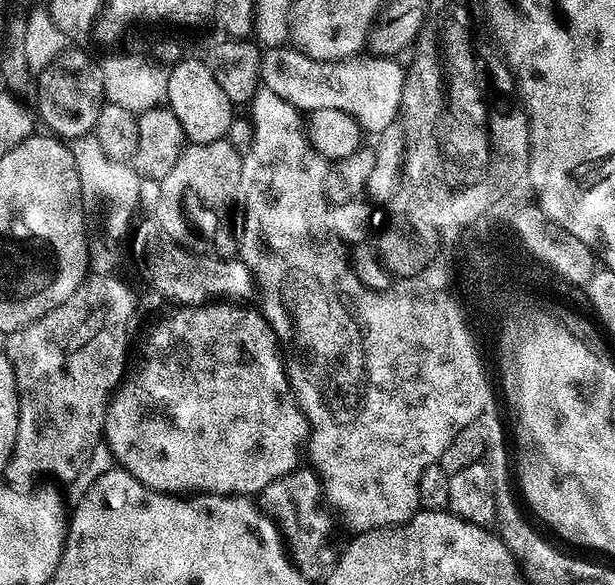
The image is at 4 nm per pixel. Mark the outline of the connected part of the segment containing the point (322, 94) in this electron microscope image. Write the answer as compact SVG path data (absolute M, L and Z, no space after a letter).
M291 45L267 47L260 56L260 82L263 89L282 96L294 109L311 112L322 108L334 108L337 112L346 112L360 125L361 131L379 136L392 122L400 118L402 88L404 87L405 67L400 66L392 56L357 56L342 60L314 60Z

